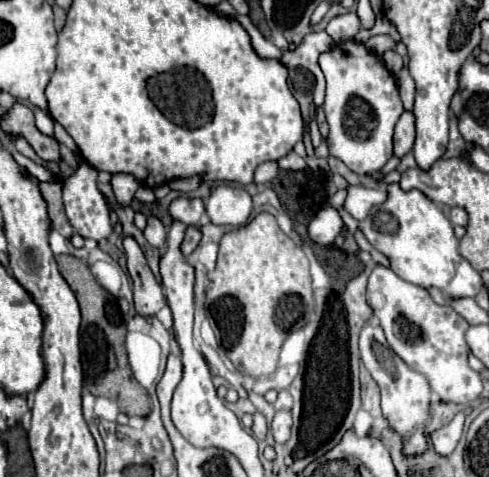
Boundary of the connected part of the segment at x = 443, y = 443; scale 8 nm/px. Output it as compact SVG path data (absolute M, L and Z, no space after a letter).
M457 413L447 427L441 427L439 431L431 433L433 447L437 453L449 455L457 447L457 441L459 441L461 431L463 431L463 421L465 421L465 413Z

